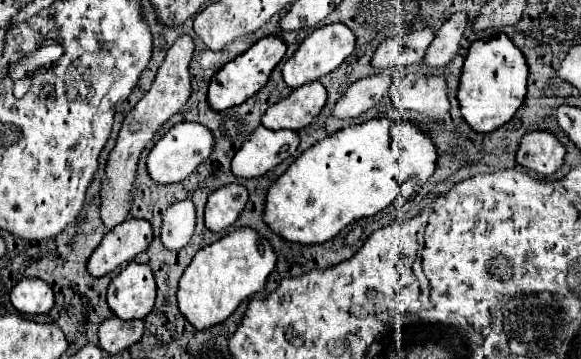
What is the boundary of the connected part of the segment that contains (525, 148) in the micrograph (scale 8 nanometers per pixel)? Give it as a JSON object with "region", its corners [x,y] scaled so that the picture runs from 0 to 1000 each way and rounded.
{"region":[[[947,365],[905,370],[888,421],[888,454],[947,493],[971,460],[971,409]]]}

